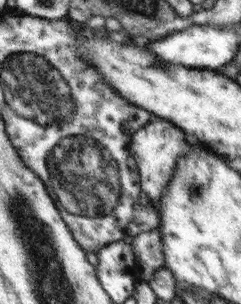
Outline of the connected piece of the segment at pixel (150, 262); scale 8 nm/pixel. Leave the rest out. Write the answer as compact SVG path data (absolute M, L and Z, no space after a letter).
M159 226L151 232L141 232L134 237L132 243L134 256L137 264L141 268L142 278L145 282L149 282L153 278L153 274L164 268L164 235Z

